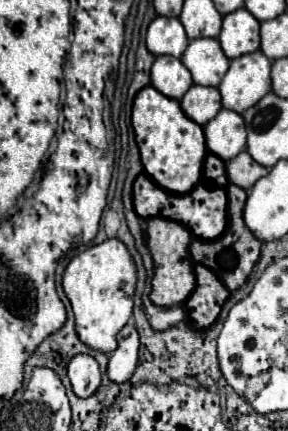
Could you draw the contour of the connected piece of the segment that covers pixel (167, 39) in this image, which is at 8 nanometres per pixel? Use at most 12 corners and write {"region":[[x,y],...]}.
{"region":[[157,16],[147,50],[179,58],[189,44],[179,18]]}

